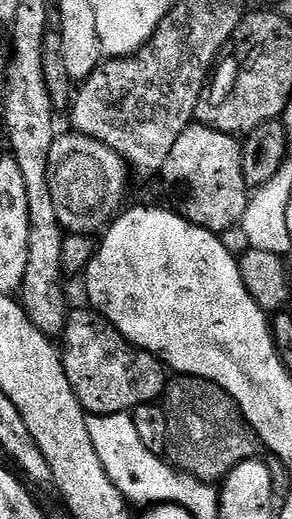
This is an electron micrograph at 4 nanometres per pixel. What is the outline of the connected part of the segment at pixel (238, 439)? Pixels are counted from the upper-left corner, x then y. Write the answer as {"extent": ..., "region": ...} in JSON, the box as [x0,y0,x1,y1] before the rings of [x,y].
{"extent":[167,373,262,481],"region":[[[180,373],[171,380],[167,399],[170,427],[174,435],[176,431],[176,443],[180,446],[179,466],[185,472],[195,473],[208,481],[220,481],[238,464],[257,458],[259,451],[256,450],[262,447],[260,437],[248,424],[248,416],[231,391],[222,389],[209,379]]]}

